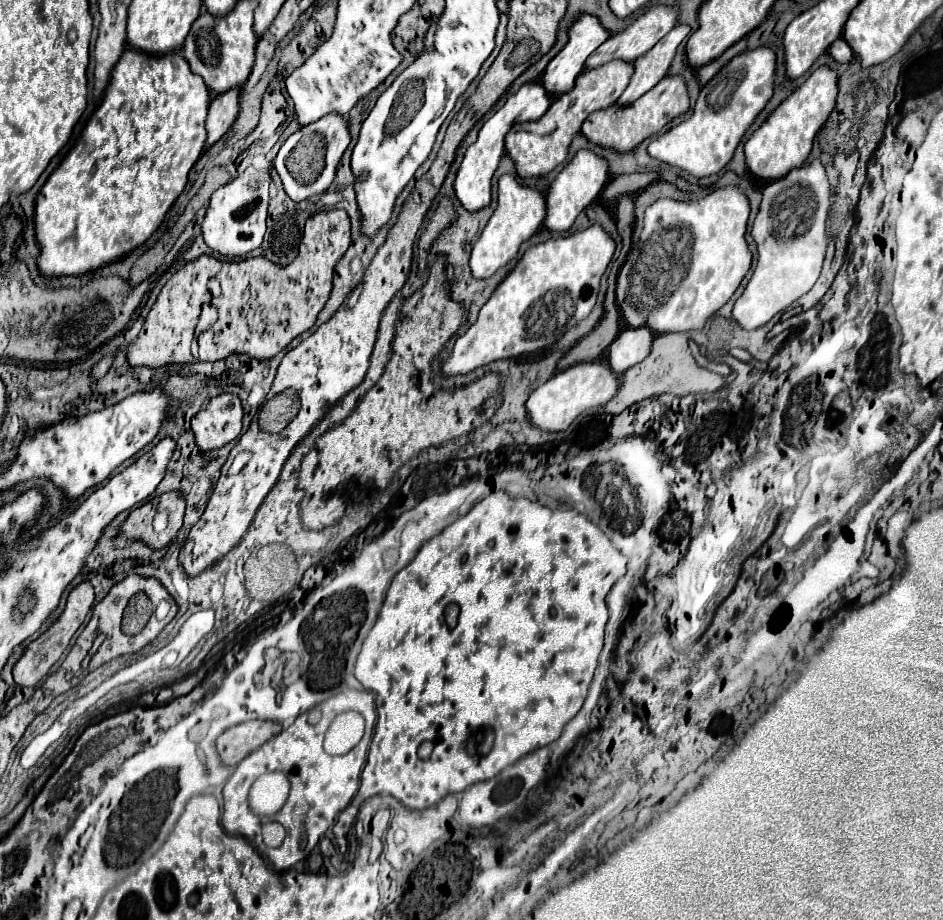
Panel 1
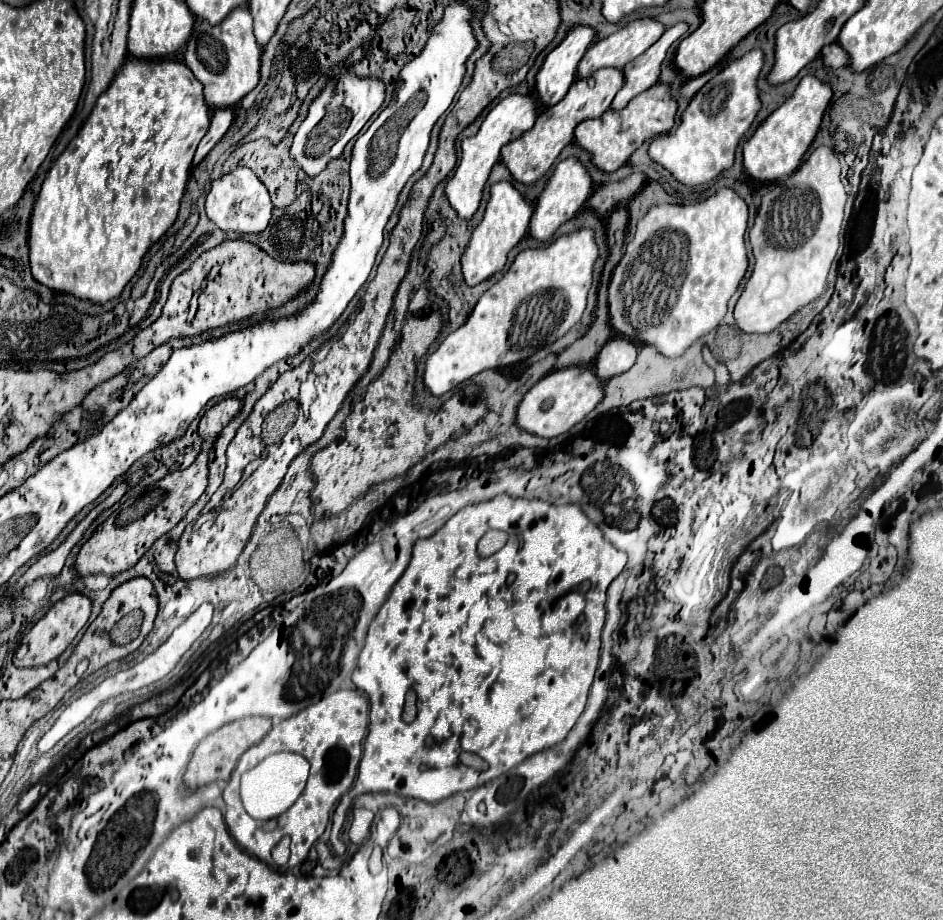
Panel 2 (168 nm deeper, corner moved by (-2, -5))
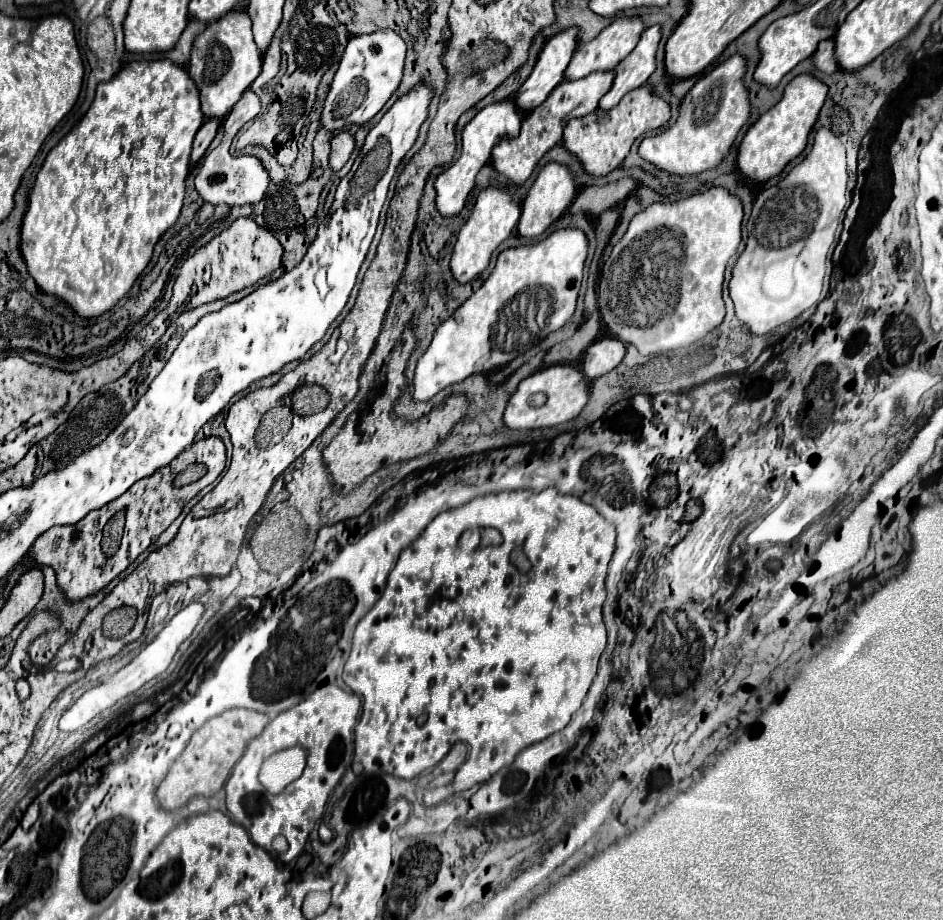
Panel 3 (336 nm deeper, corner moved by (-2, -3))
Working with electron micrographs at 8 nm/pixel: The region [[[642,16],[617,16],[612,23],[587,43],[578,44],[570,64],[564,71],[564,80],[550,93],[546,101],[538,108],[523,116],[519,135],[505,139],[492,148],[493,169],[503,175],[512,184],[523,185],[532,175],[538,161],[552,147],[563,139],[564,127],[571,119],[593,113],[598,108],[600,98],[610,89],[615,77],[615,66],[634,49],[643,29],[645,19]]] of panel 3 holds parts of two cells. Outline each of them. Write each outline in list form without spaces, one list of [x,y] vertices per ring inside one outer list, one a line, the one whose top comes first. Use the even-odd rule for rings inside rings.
[[[616,15],[612,23],[606,26],[594,39],[587,41],[587,43],[578,44],[570,64],[564,71],[564,80],[582,79],[590,73],[615,70],[615,66],[618,66],[618,63],[626,57],[626,54],[630,54],[638,43],[640,35],[645,29],[646,21],[642,18],[642,16],[619,17]]]
[[[612,70],[590,73],[582,79],[562,80],[542,105],[523,116],[519,135],[505,139],[492,148],[490,164],[493,169],[512,184],[523,185],[543,155],[555,145],[561,144],[564,127],[568,122],[599,109],[600,98],[605,96],[607,89],[610,89],[614,77],[615,70]]]

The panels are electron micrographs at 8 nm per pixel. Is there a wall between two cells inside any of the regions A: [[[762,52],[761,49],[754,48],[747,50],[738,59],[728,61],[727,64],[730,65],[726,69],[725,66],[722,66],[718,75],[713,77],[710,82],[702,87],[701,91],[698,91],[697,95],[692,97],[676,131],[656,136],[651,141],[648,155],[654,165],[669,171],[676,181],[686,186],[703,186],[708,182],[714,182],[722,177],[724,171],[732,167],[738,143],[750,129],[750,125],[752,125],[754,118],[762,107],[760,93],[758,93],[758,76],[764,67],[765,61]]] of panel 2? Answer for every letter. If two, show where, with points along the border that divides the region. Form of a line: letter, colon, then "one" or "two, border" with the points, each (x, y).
A: one

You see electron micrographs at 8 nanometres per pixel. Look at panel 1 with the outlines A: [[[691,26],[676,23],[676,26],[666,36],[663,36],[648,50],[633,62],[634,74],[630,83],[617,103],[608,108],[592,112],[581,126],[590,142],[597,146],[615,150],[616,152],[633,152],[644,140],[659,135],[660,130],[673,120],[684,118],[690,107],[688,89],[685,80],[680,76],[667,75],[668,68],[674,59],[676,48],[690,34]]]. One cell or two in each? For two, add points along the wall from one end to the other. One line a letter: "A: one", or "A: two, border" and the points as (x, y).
A: two, border (667, 75), (630, 103), (617, 103)

